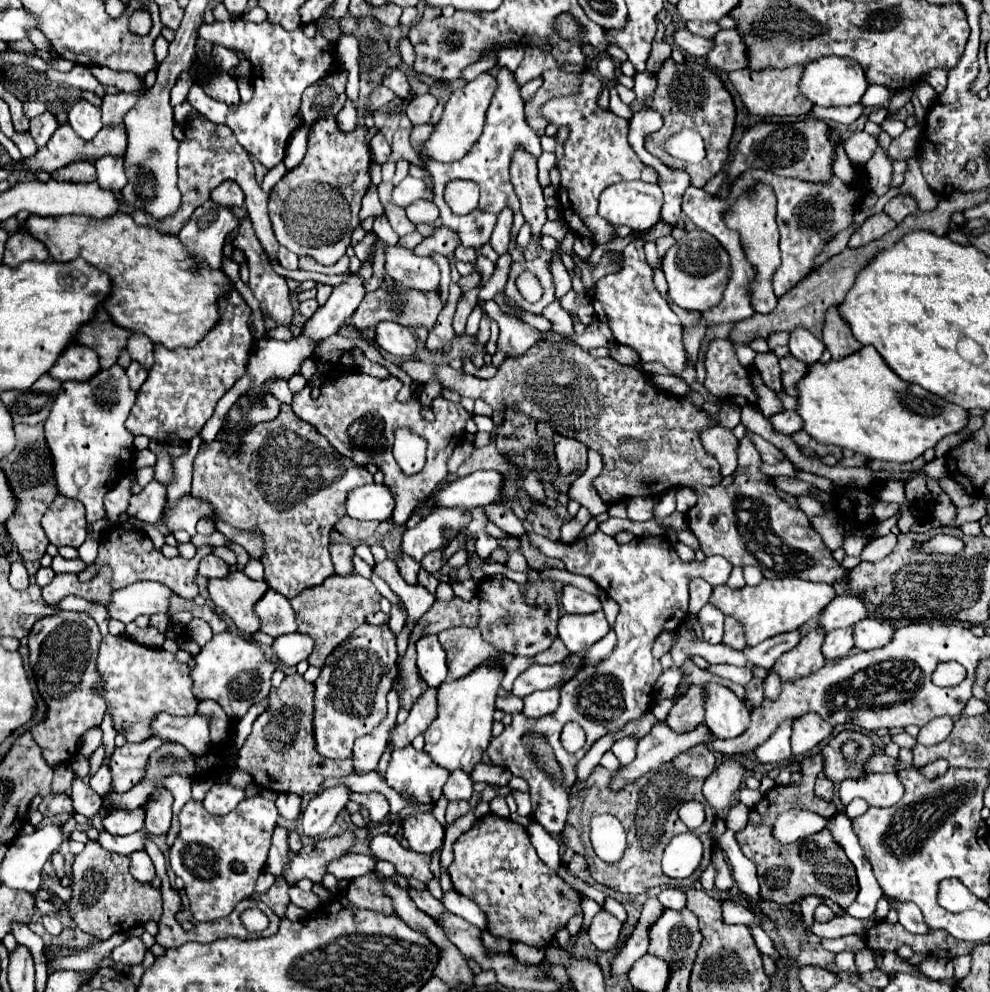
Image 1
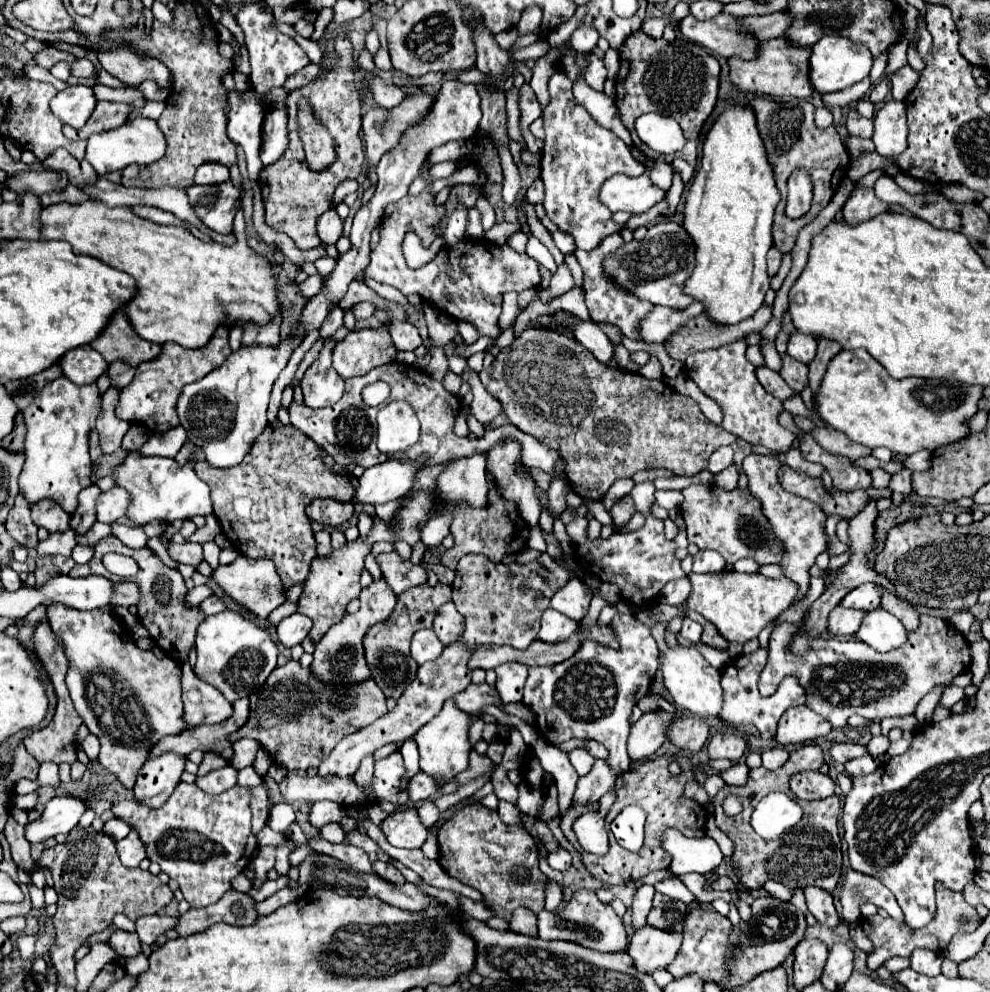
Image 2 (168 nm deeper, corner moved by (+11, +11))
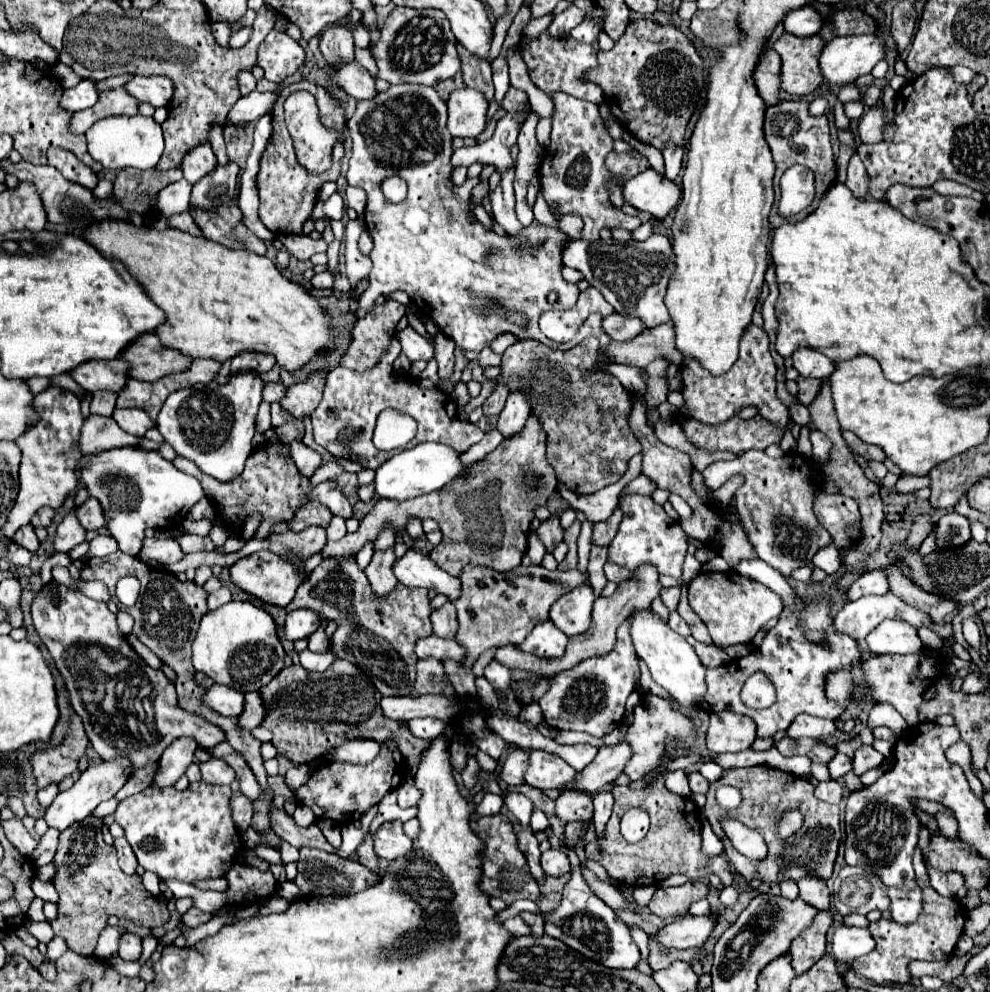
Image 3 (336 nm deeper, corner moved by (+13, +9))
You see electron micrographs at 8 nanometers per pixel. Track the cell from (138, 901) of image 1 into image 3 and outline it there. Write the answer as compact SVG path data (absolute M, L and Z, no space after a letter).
M91 816L89 820L75 822L65 832L61 832L59 848L55 852L55 878L53 886L59 894L59 914L51 920L51 926L57 936L65 938L67 948L81 954L91 956L101 930L107 926L109 916L125 918L135 926L163 926L169 920L167 898L153 896L141 882L139 874L125 874L117 864L117 850L103 842L101 836L103 820Z

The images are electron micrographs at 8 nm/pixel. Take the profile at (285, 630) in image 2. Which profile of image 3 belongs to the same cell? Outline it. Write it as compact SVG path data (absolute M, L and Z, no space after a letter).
M293 610L287 614L285 620L285 638L287 640L299 640L299 638L309 638L315 630L319 628L319 614L313 610Z

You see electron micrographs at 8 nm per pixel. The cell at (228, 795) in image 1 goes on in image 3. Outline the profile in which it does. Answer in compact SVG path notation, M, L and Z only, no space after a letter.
M211 758L201 766L201 776L205 782L209 784L219 784L219 786L231 786L231 782L235 780L235 772L231 766L227 766L223 760L217 760L217 758Z

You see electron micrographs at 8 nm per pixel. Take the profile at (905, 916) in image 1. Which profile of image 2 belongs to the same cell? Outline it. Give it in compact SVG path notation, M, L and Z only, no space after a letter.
M849 870L839 886L839 902L841 902L841 912L847 924L851 924L851 912L853 908L861 906L863 902L871 902L877 908L883 908L891 918L903 920L903 912L893 896L893 892L881 884L881 880L867 876L863 872Z

